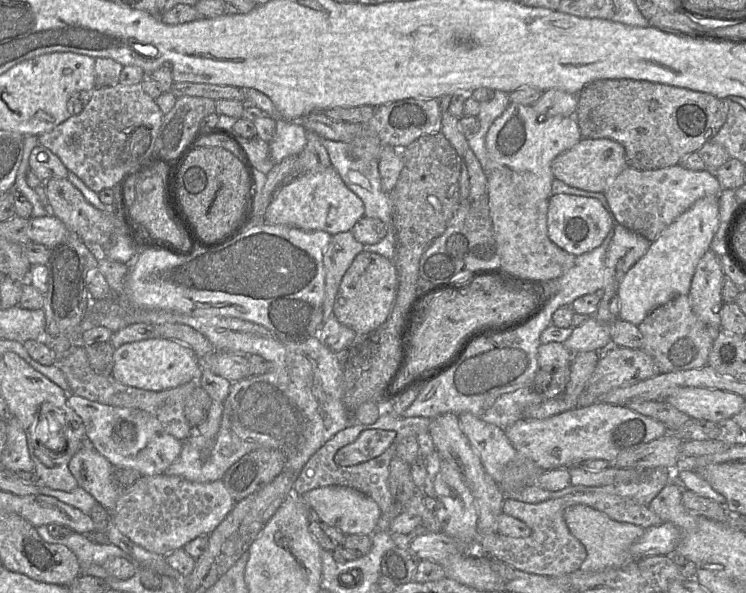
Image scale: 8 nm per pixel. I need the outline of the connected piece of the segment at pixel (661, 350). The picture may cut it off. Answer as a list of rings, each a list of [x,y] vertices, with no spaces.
[[[679,295],[654,309],[638,326],[642,334],[642,349],[655,362],[659,374],[701,368],[708,363],[714,339],[702,321],[693,312],[688,295]]]

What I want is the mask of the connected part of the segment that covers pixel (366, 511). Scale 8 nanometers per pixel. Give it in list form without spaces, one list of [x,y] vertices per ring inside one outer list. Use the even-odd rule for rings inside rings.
[[[320,487],[301,495],[300,498],[309,509],[316,513],[321,521],[344,535],[371,536],[374,534],[382,515],[379,505],[371,497],[349,487]]]

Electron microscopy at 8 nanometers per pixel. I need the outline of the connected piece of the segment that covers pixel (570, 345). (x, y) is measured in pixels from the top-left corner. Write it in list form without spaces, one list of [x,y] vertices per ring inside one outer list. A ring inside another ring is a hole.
[[[591,316],[585,323],[575,327],[563,344],[572,355],[588,351],[604,352],[612,344],[610,330],[610,324],[601,324]]]

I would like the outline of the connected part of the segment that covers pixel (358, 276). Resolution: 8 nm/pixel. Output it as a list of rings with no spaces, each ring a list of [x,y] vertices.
[[[363,251],[354,258],[341,280],[333,315],[356,334],[380,328],[389,316],[397,288],[398,274],[394,263],[379,254]]]

